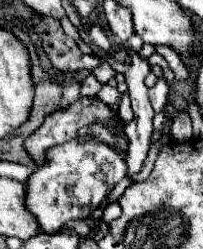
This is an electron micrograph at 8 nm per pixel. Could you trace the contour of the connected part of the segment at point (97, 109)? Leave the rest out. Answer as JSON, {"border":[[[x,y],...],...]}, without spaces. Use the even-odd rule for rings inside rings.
{"border":[[[81,97],[77,103],[73,103],[71,107],[67,109],[59,109],[51,115],[45,117],[45,123],[31,135],[25,139],[25,149],[27,153],[35,159],[35,163],[39,165],[41,159],[45,159],[45,153],[47,149],[51,149],[53,145],[61,145],[65,141],[71,141],[71,139],[81,139],[79,135],[79,129],[81,127],[87,127],[87,125],[93,125],[93,123],[113,123],[117,129],[119,129],[119,135],[123,135],[123,121],[121,117],[103,101],[99,101],[97,97]]]}

